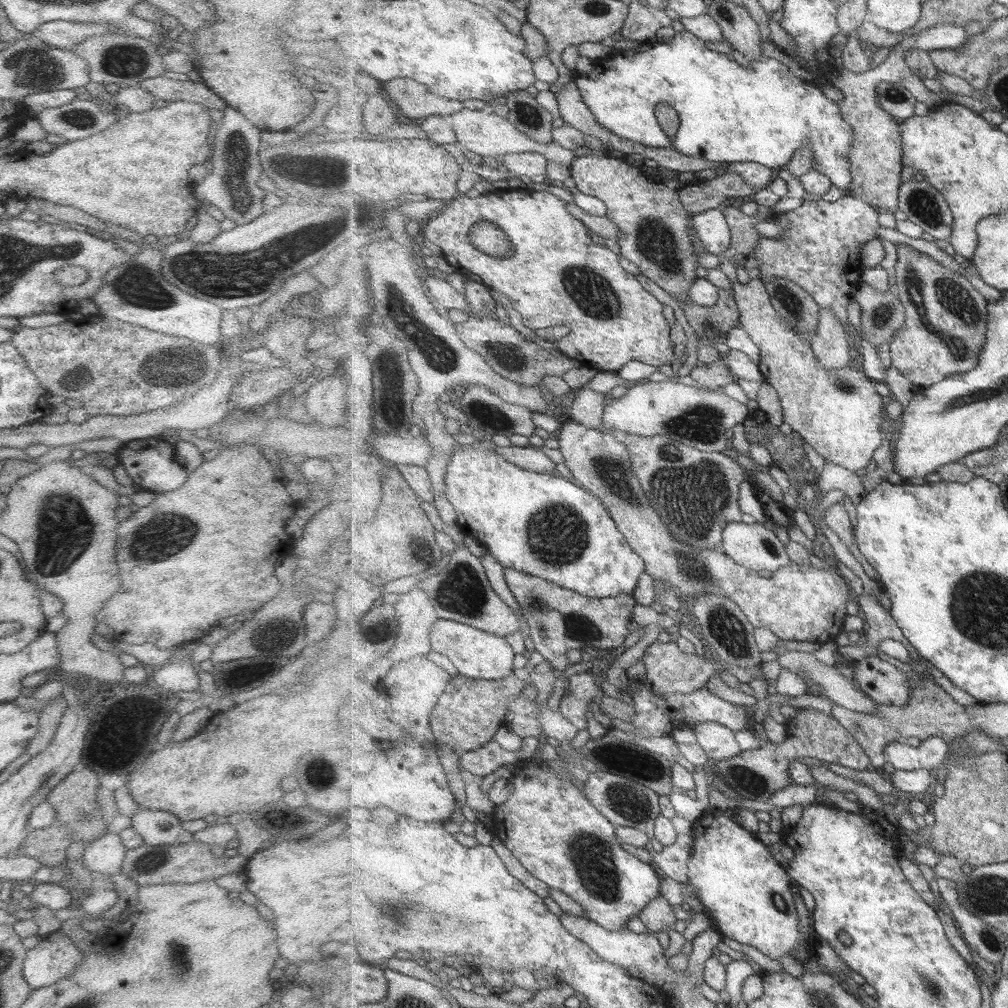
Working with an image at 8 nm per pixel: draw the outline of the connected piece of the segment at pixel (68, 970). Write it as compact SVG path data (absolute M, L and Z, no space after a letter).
M58 930L45 935L36 946L26 951L22 962L22 976L29 989L53 985L74 973L84 957L80 950L70 942L70 939Z

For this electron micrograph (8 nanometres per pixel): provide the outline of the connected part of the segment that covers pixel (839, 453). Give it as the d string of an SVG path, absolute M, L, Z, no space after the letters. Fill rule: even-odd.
M707 250L699 254L699 266L705 269L720 268L730 279L740 310L741 326L761 350L760 369L764 378L773 385L773 388L776 388L781 398L785 423L823 457L827 464L833 462L855 473L861 473L863 468L867 468L867 465L874 461L874 455L886 441L885 435L881 432L883 419L885 420L886 416L886 405L883 403L883 396L875 390L875 380L861 370L859 362L853 362L841 369L827 369L827 367L823 369L823 363L815 355L811 339L797 335L797 332L779 315L774 305L768 300L770 294L759 276L749 284L743 284L738 279L736 264L733 260L723 260L720 255Z

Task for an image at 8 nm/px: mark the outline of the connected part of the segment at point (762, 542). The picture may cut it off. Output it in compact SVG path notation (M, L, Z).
M741 521L725 527L720 549L744 568L773 574L792 563L785 547L770 524Z

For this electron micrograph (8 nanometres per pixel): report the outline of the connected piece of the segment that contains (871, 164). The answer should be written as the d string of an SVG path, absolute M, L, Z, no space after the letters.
M941 24L937 27L925 30L915 36L901 36L901 44L897 44L889 50L889 54L883 63L873 69L869 68L863 73L855 73L846 68L837 70L837 76L832 77L832 85L844 93L844 98L839 101L839 107L843 119L853 127L855 138L851 142L850 174L852 175L852 187L844 190L844 195L855 196L861 200L873 204L879 212L897 212L901 172L903 172L903 135L899 121L879 105L877 88L883 82L903 84L920 103L924 103L929 110L938 109L946 102L933 93L923 82L923 79L909 68L905 55L911 49L919 48L932 52L933 50L955 50L967 45L969 35L961 26L953 24Z

